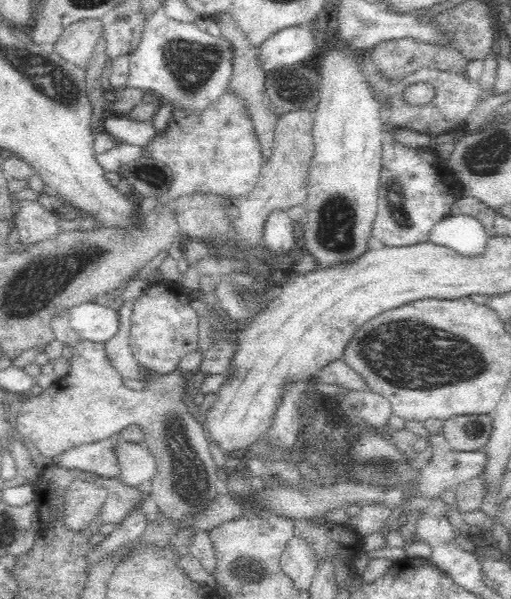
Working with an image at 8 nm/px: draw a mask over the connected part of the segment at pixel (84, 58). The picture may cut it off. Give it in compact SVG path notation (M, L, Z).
M100 19L76 21L62 31L62 35L54 45L54 51L62 55L66 61L84 69L88 65L90 55L94 53L96 41L102 37L102 31L104 31L104 21Z

